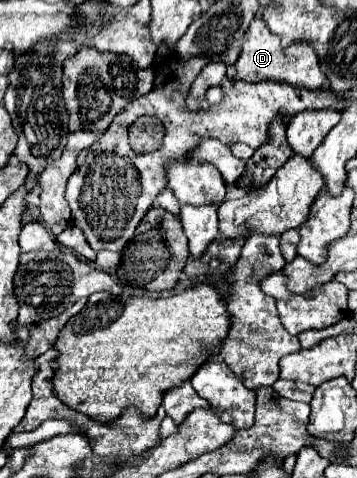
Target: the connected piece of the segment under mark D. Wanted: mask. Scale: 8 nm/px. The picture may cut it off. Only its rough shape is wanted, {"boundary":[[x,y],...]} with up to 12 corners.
{"boundary":[[253,19],[235,81],[279,79],[313,91],[327,83],[309,43],[281,47]]}

